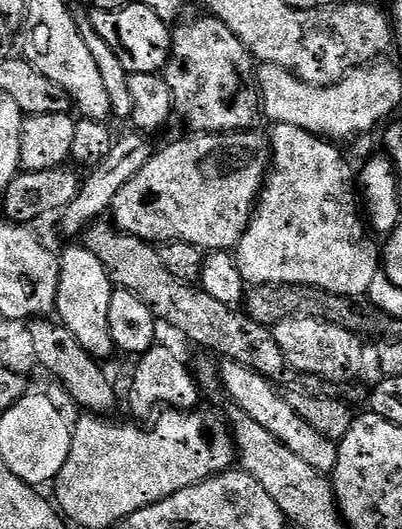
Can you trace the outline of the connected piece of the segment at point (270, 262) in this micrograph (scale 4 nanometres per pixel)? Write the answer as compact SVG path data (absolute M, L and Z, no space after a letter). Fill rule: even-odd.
M275 124L273 128L274 130L269 130L268 133L272 158L270 168L266 174L261 194L254 206L254 215L250 218L250 225L247 226L240 243L236 246L236 260L243 281L250 287L271 285L272 283L307 285L308 287L316 287L325 293L335 293L341 297L353 297L355 299L361 298L361 293L362 296L369 294L372 287L372 279L376 279L376 275L380 272L380 249L377 244L374 246L373 239L375 240L375 238L372 236L371 230L360 212L360 197L356 192L356 169L353 169L346 162L341 151L334 146L337 144L319 137L317 133L309 133L300 127L292 127L291 125Z

